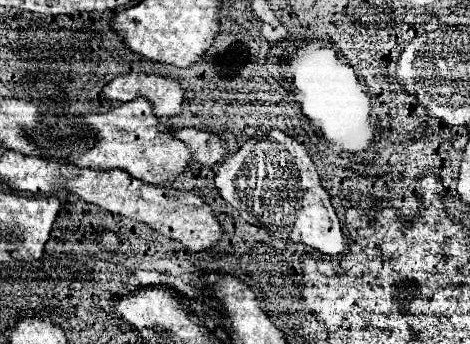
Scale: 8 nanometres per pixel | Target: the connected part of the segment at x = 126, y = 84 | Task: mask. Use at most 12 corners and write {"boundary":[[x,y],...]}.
{"boundary":[[129,73],[103,87],[119,103],[143,97],[157,119],[177,117],[183,89],[163,75]]}

